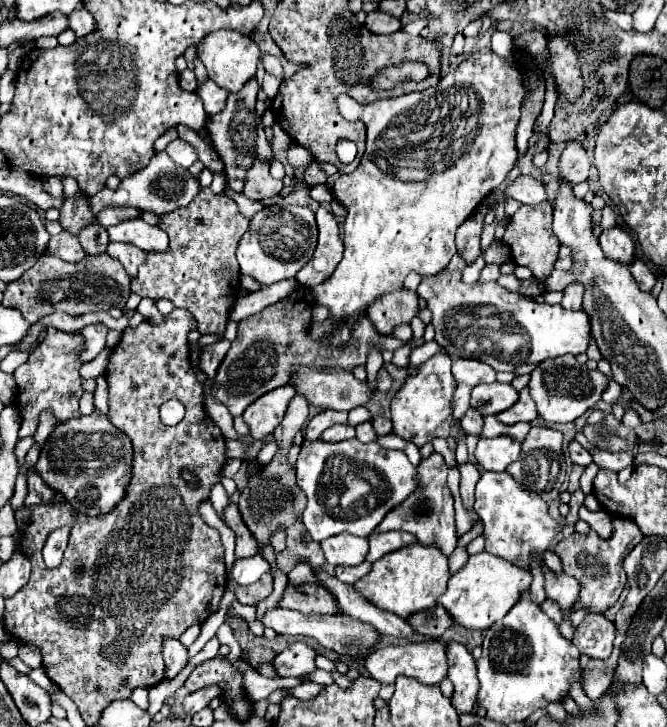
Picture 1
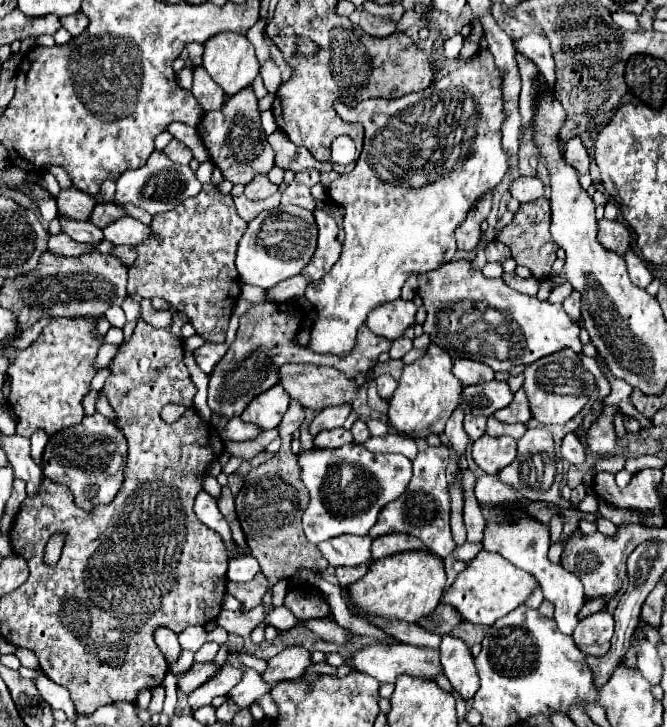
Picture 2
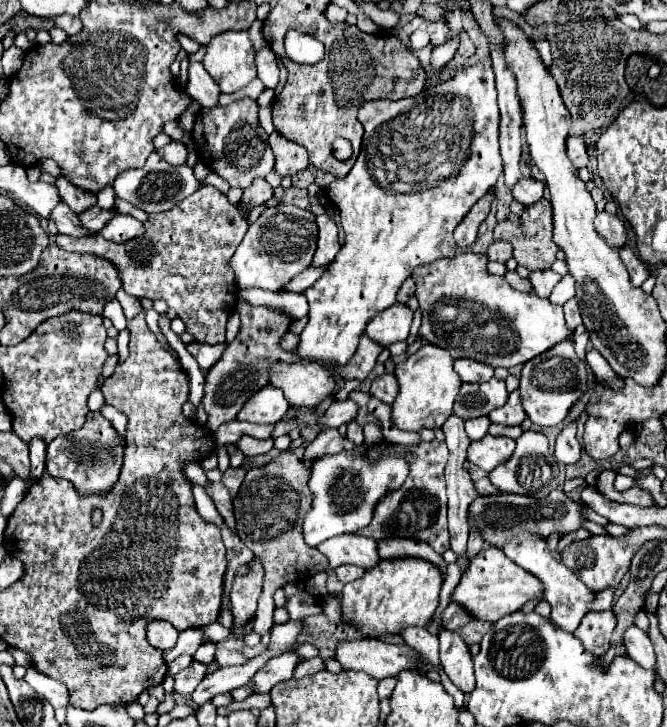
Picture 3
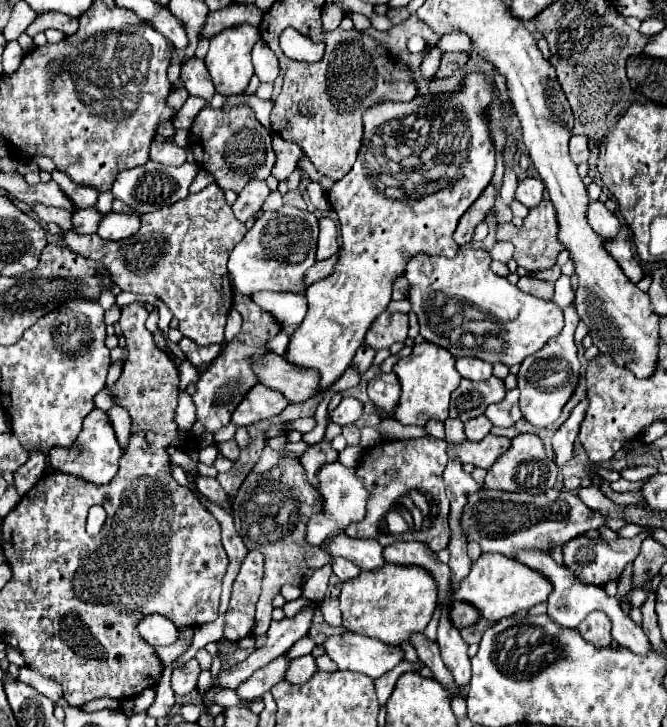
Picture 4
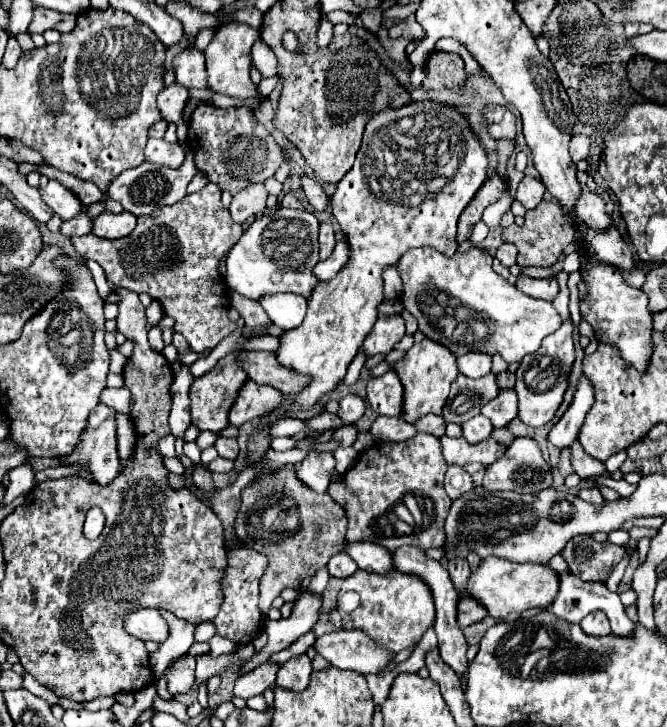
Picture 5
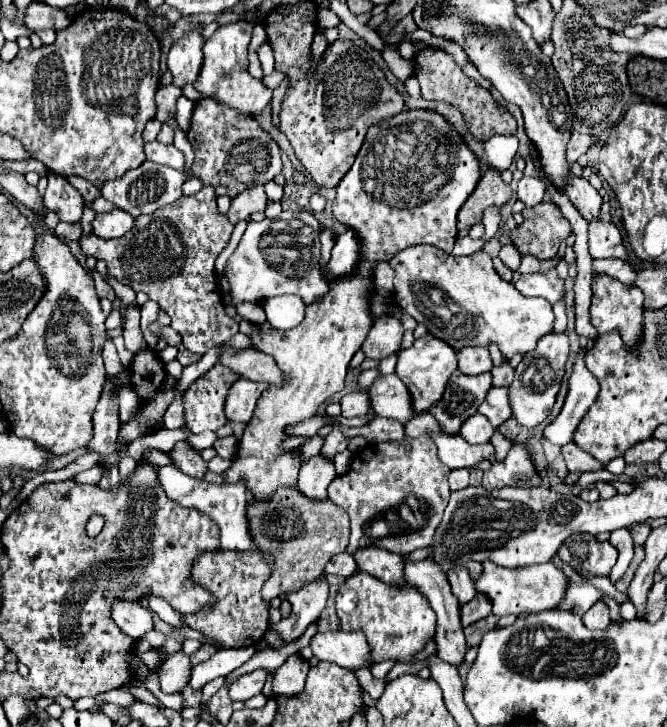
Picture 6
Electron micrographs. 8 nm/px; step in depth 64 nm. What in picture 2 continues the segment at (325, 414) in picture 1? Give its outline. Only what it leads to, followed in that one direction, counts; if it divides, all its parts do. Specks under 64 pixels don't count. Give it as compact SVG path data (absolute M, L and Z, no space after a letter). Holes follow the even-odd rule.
M342 404L340 408L324 408L322 412L318 412L318 416L312 420L310 424L310 432L318 434L320 430L332 430L344 424L344 420L350 416L352 406L350 404Z

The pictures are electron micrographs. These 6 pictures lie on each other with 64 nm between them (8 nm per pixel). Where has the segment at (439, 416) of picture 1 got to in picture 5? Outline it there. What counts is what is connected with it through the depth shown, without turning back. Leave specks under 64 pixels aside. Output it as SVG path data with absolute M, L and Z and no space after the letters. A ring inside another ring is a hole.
M424 338L422 342L416 342L400 362L396 362L394 372L402 380L404 386L404 414L402 418L406 422L416 422L418 418L426 414L440 414L444 400L450 392L450 382L458 376L456 368L456 356L444 348L442 344L436 344L434 340Z

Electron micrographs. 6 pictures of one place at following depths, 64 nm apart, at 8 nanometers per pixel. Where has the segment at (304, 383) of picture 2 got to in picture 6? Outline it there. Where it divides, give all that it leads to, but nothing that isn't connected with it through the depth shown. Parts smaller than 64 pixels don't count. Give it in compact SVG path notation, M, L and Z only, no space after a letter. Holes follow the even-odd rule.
M222 346L222 354L218 356L218 362L236 372L242 378L266 382L266 384L282 384L282 374L272 360L272 356L256 350L256 348L244 348L234 350L228 346Z

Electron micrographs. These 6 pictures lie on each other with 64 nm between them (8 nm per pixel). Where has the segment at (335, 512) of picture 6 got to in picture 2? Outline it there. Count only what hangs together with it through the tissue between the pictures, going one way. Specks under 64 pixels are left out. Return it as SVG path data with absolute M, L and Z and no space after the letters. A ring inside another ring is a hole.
M290 402L288 412L284 414L280 422L280 440L282 448L262 466L250 470L244 476L244 486L236 496L236 514L242 526L242 532L246 536L246 544L250 554L260 562L260 568L264 576L268 578L268 592L262 598L264 604L264 626L268 626L266 618L272 608L272 588L280 580L290 580L300 570L312 570L312 572L324 572L328 568L328 562L320 554L316 546L310 546L310 542L304 536L302 530L302 514L308 508L308 490L304 488L300 480L300 464L298 456L290 450L292 434L300 428L304 420L304 408L298 402Z

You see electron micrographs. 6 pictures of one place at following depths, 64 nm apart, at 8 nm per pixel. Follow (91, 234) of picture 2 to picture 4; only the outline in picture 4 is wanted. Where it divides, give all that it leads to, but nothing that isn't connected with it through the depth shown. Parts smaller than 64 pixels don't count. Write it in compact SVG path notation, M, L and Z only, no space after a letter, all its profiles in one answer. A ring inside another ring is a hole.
M30 204L30 208L38 216L38 220L42 220L44 224L56 222L56 224L60 224L62 232L68 232L70 230L70 218L72 218L70 212L64 212L60 208L48 208L44 204Z

